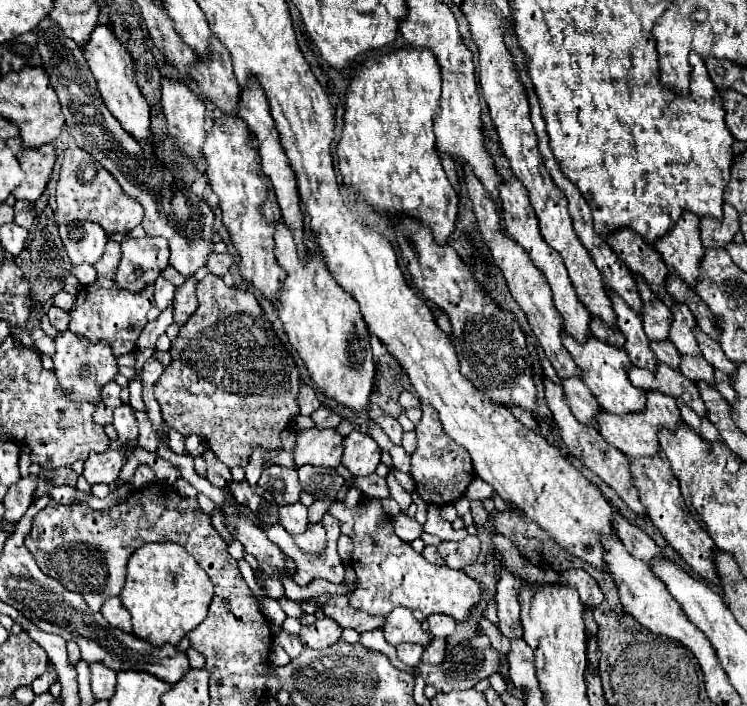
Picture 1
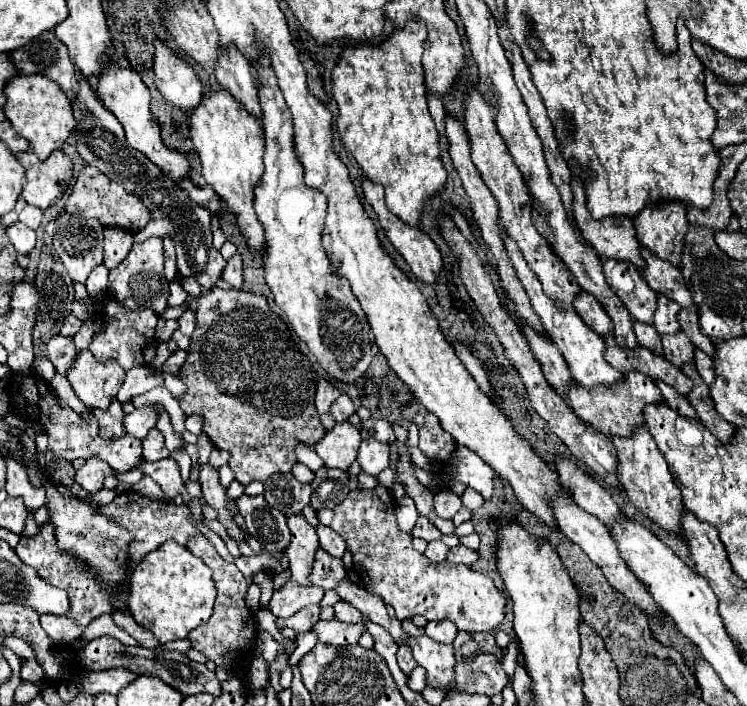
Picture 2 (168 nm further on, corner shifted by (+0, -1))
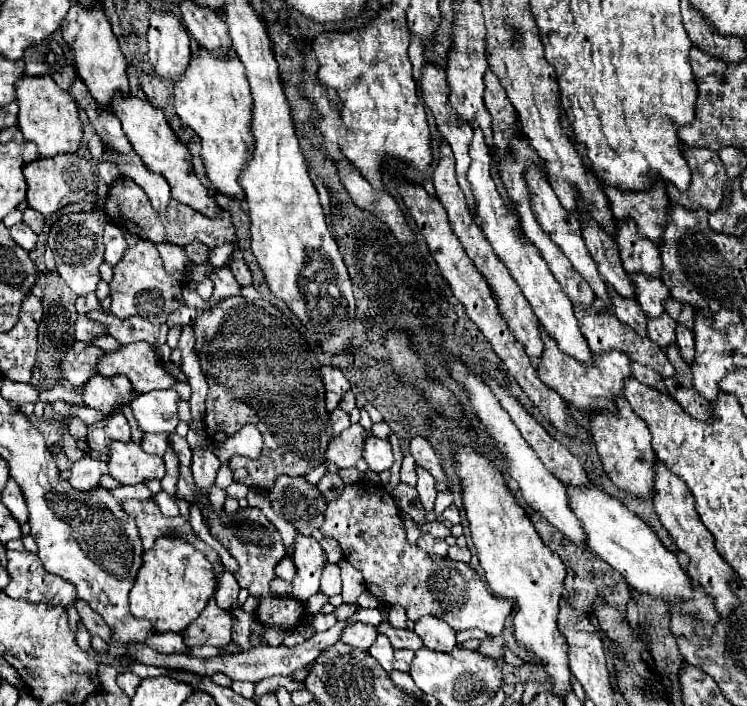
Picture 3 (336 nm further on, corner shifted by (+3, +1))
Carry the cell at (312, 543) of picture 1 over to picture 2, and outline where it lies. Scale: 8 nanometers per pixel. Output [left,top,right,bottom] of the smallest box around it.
[308,546,346,590]

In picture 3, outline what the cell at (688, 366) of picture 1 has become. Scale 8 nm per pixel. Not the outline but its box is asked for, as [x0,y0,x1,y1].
[647,312,677,348]

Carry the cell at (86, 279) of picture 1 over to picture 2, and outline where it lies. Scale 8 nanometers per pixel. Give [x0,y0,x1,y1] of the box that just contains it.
[86,264,108,296]

